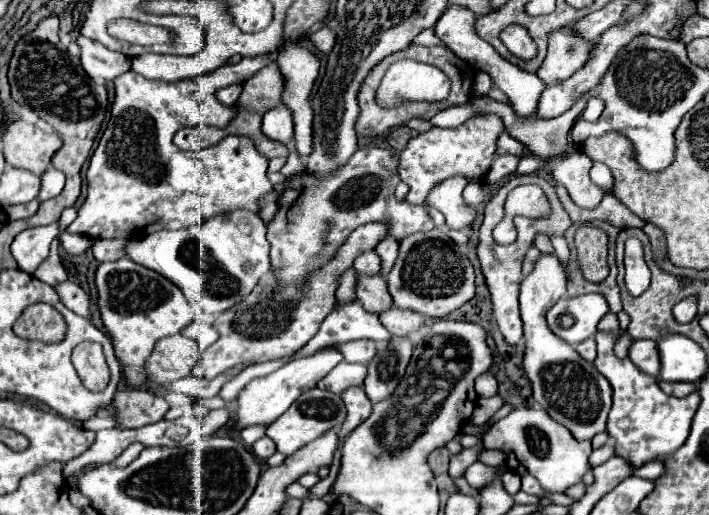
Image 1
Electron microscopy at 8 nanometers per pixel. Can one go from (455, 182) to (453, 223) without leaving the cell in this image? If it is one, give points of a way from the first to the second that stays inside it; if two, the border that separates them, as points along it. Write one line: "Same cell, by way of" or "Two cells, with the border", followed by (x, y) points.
Same cell, by way of (452, 203)

